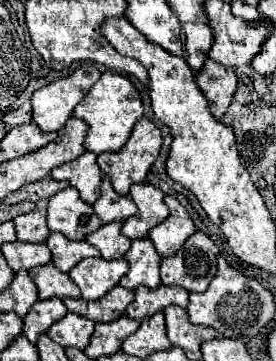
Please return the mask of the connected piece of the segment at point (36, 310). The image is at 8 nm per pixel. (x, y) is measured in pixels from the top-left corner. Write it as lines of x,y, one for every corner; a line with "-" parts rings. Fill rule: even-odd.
50,298
50,300
40,300
32,306
28,316
24,318
24,336
36,344
38,336
44,334
54,322
66,316
66,306
60,298

